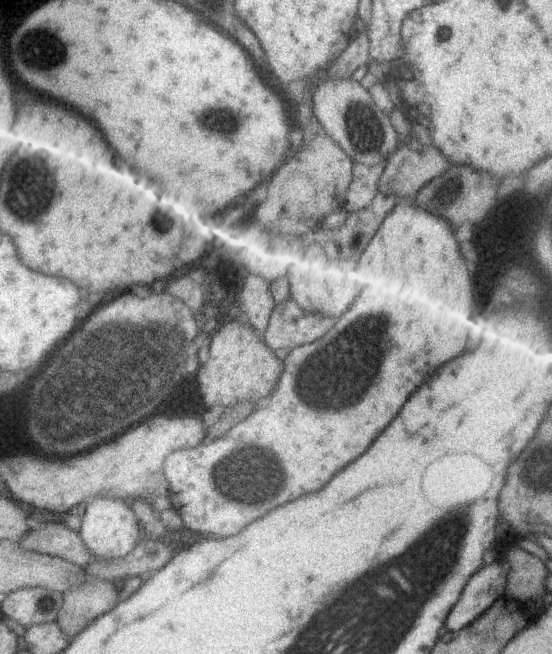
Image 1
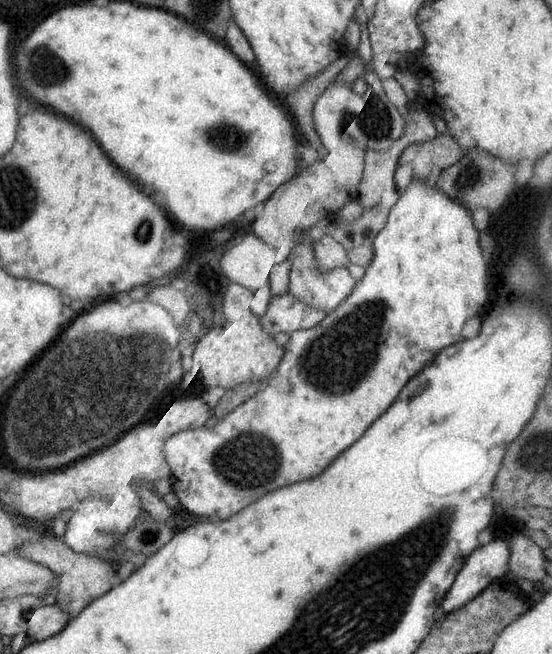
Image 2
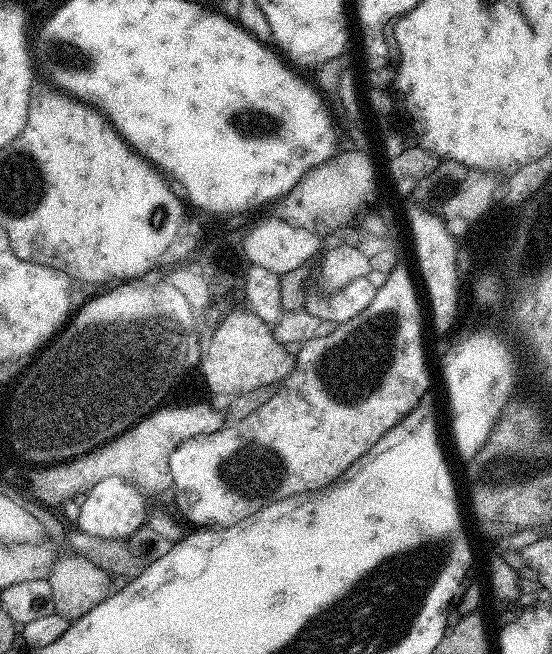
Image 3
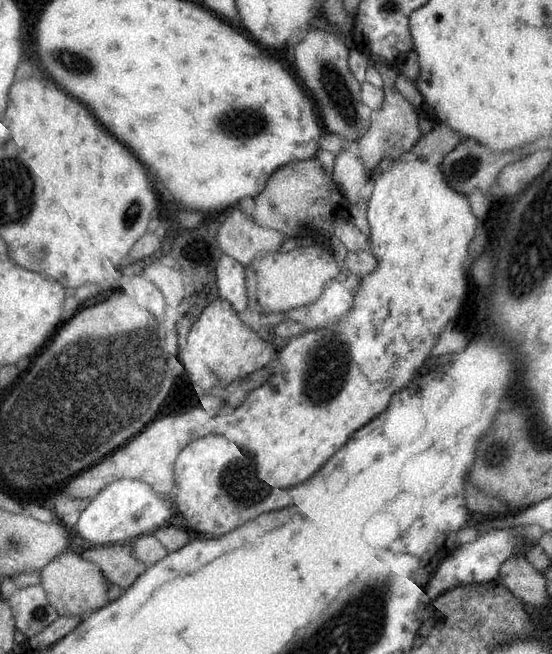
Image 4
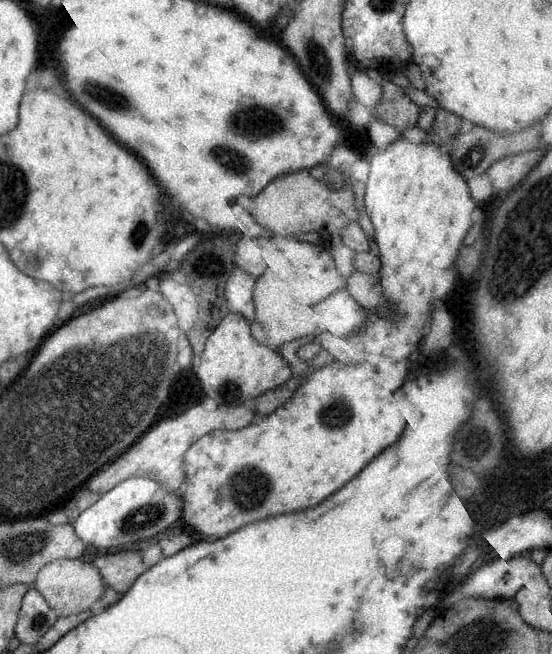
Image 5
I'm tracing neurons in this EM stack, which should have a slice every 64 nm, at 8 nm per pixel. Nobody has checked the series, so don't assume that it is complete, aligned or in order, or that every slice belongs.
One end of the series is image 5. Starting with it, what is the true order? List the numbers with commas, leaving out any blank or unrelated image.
5, 4, 3, 2, 1

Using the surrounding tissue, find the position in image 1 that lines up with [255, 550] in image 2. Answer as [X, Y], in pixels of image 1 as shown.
[256, 565]

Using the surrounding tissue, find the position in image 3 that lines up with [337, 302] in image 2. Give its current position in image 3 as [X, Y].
[353, 309]

